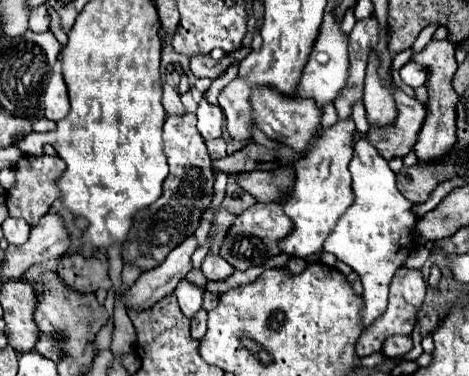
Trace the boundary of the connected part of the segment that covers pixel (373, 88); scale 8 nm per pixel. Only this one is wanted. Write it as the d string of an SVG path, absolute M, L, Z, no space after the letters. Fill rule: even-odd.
M370 57L370 65L366 69L366 87L364 87L364 107L368 113L368 123L372 125L388 125L394 121L396 103L390 97L390 91L380 83L378 75L378 59Z

